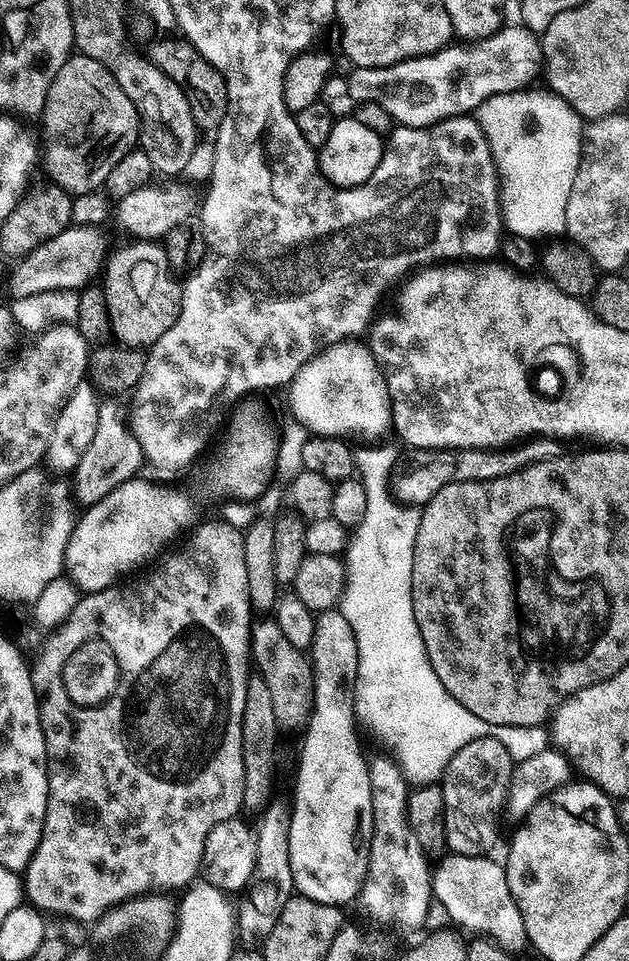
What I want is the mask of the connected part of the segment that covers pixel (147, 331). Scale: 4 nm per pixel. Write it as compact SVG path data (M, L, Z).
M141 239L130 242L109 253L102 272L102 291L109 329L114 336L116 332L115 339L127 347L144 350L170 330L174 316L171 311L168 313L168 298L179 299L182 286L178 280L172 280L161 243Z

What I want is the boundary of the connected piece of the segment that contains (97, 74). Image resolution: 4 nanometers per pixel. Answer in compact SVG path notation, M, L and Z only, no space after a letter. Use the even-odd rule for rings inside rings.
M74 54L55 75L47 91L42 121L42 168L48 171L47 179L65 188L73 197L103 189L108 183L110 170L127 152L137 147L140 139L140 116L134 110L134 102L123 93L108 68L97 59Z

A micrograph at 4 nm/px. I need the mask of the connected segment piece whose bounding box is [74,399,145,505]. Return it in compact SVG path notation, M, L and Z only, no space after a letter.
M105 399L98 410L98 428L94 430L94 438L82 454L82 462L74 469L75 491L80 491L80 496L89 505L106 498L110 490L122 486L122 482L133 479L145 463L144 451L140 445L140 437L133 432L129 421L126 419L126 412L119 408L114 401Z

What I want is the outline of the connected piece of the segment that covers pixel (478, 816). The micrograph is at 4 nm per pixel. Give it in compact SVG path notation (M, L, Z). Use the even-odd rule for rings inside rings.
M492 736L473 738L448 760L442 773L440 789L444 795L444 840L451 851L457 856L482 856L491 853L496 839L500 836L500 812L505 811L508 802L508 787L514 762L508 757L504 749Z

